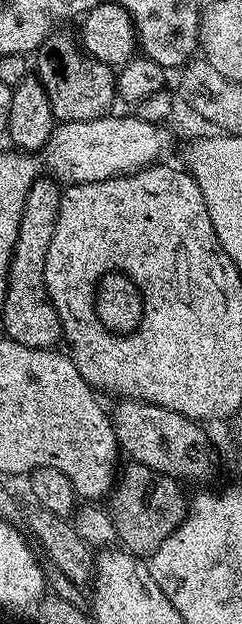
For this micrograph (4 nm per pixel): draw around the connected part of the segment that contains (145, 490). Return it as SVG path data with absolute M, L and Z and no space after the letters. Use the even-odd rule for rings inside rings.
M129 462L128 468L119 472L110 492L112 507L110 514L114 521L116 538L123 550L137 557L151 557L153 553L182 525L188 515L189 500L177 480L158 473L141 463Z

